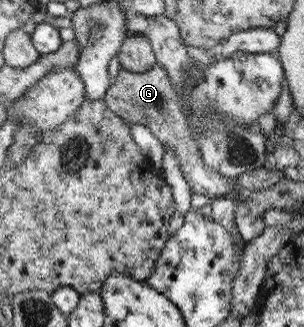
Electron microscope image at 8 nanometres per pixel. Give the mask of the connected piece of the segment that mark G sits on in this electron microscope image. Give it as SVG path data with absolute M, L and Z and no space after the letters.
M156 62L145 72L136 73L123 68L113 79L109 79L106 94L107 106L115 115L120 115L131 124L145 126L153 132L165 150L171 150L177 159L178 165L183 171L185 181L190 185L194 193L204 194L209 198L225 198L228 194L234 194L234 202L241 201L241 192L232 193L229 180L221 176L215 169L206 168L198 146L194 144L189 122L182 112L178 94L169 77L168 72L161 63Z

